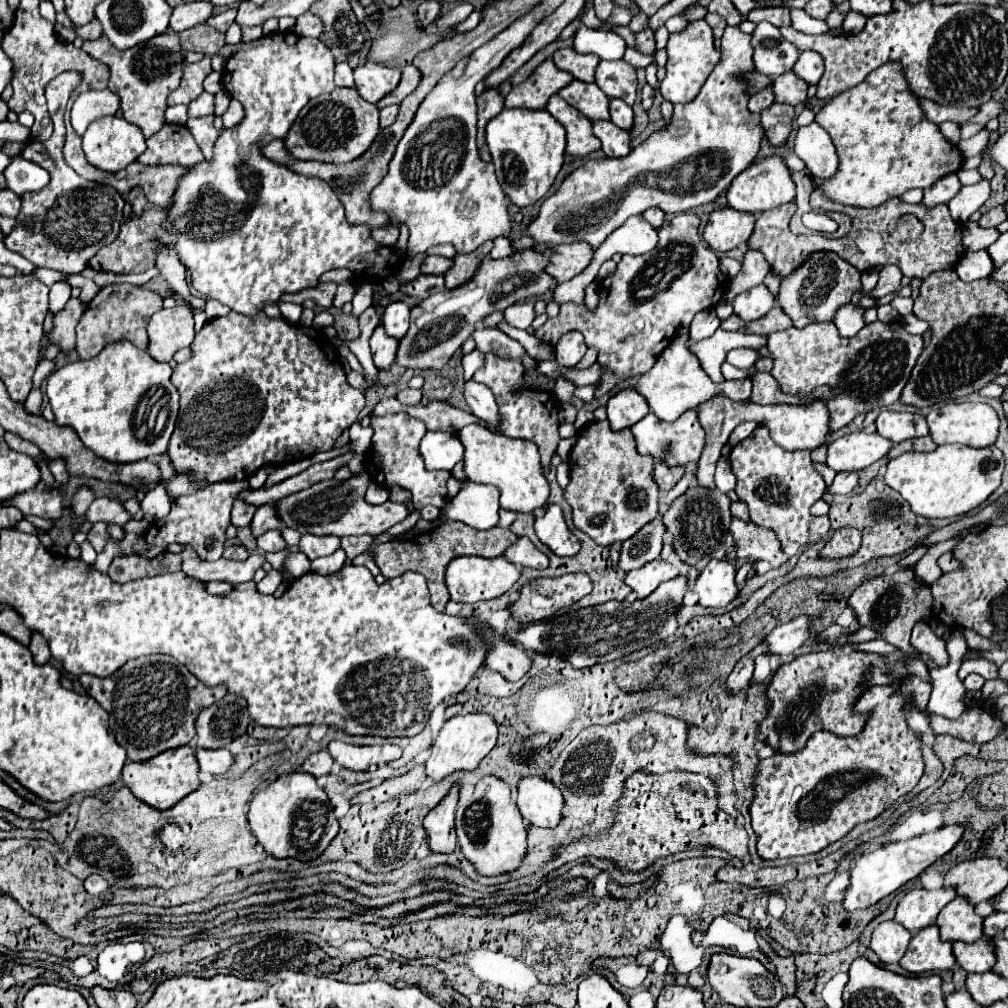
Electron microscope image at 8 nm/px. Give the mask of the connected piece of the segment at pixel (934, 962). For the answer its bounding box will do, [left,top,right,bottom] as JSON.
[899,925,955,975]

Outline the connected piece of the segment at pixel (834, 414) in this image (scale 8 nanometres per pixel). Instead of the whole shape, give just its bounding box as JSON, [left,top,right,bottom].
[767,321,923,431]

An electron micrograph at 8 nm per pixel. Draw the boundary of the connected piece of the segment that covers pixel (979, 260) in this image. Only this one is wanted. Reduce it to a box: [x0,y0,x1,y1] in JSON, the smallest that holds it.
[955,251,993,283]

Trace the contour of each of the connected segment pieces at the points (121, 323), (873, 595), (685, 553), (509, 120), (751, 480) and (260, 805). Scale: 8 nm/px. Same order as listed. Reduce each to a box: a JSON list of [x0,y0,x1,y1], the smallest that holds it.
[[77,285,163,359],[849,569,933,681],[663,481,735,573],[487,109,567,207],[731,427,829,547],[247,771,339,863]]

